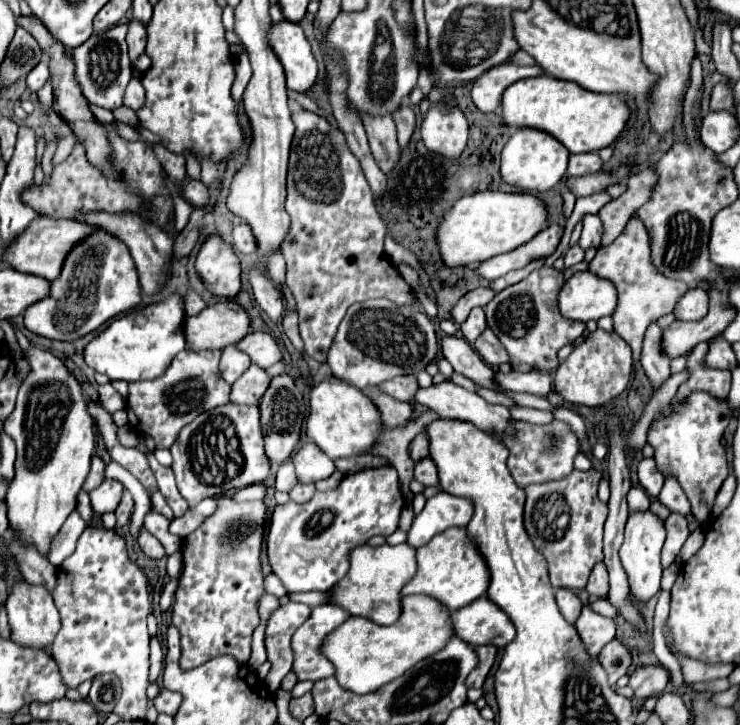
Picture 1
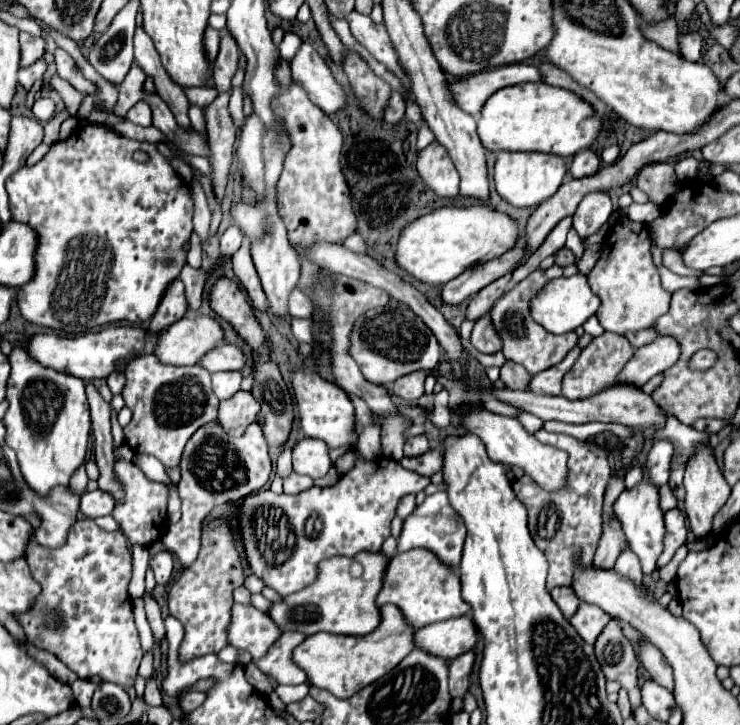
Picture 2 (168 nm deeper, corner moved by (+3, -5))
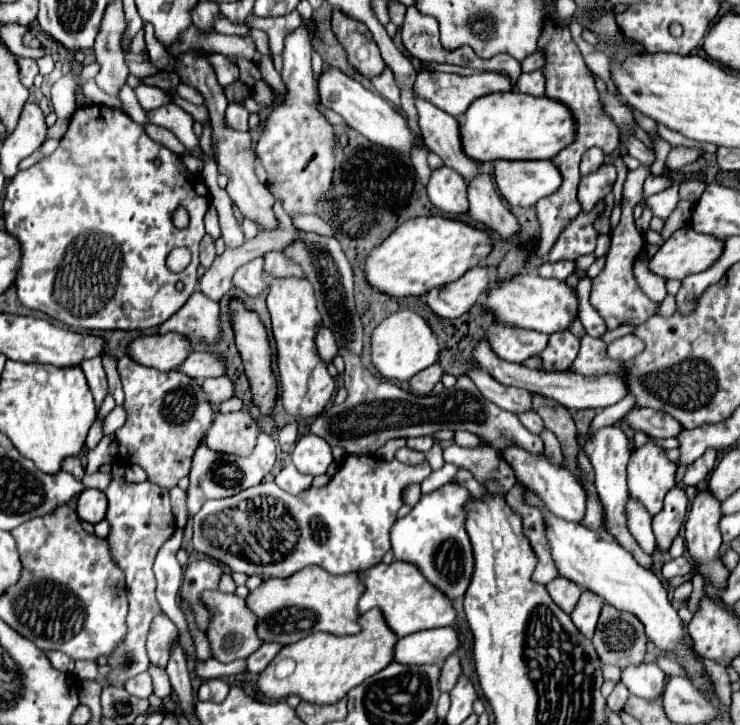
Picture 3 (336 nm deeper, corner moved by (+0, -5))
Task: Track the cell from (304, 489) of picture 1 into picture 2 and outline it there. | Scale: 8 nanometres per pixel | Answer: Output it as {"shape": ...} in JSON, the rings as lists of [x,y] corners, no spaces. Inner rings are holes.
{"shape":[[[291,472],[287,478],[283,478],[283,492],[285,494],[299,494],[311,486],[313,486],[313,478],[297,474],[297,472]]]}

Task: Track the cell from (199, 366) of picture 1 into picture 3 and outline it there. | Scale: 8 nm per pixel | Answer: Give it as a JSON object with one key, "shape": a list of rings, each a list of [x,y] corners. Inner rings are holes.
{"shape":[[[124,356],[118,360],[118,372],[124,386],[124,408],[128,412],[128,420],[116,430],[116,462],[124,466],[138,464],[146,470],[150,482],[174,488],[178,480],[190,472],[194,450],[212,424],[212,404],[204,398],[200,382],[180,374],[180,370],[160,372]]]}

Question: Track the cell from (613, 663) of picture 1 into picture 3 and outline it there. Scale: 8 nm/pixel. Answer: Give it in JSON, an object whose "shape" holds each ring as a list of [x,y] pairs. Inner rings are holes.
{"shape":[[[606,604],[602,608],[592,642],[604,664],[616,664],[618,668],[624,668],[644,662],[648,640],[638,618]]]}

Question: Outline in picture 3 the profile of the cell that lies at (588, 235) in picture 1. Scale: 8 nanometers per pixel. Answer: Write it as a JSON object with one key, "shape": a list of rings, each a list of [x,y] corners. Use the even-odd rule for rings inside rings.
{"shape":[[[604,164],[594,174],[582,176],[578,184],[578,198],[584,212],[592,212],[606,194],[612,192],[612,186],[616,182],[616,168],[614,164]]]}

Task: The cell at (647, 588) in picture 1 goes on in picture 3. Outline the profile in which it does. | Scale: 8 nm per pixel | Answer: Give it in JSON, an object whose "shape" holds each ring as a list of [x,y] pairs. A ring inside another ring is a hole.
{"shape":[[[648,440],[646,446],[632,452],[628,464],[628,492],[654,516],[662,510],[666,492],[674,488],[674,474],[676,464],[664,456],[662,448]]]}

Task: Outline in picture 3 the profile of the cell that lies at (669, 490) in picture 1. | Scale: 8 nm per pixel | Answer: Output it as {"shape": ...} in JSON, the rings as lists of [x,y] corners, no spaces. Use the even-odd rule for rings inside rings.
{"shape":[[[708,450],[708,454],[702,454],[696,462],[688,464],[686,474],[682,478],[684,486],[696,486],[698,482],[702,482],[706,474],[714,468],[714,460],[716,460],[716,450]]]}

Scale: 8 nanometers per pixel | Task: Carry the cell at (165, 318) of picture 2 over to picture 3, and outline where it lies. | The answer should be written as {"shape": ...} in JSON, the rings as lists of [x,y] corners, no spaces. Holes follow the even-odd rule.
{"shape":[[[194,290],[192,298],[164,322],[158,332],[178,332],[192,342],[214,342],[218,338],[218,302]]]}

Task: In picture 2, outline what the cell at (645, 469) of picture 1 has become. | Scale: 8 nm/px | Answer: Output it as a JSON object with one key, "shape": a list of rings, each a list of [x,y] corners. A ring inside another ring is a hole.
{"shape":[[[657,440],[653,444],[649,456],[647,456],[645,470],[657,486],[663,486],[663,484],[669,482],[669,466],[671,466],[673,452],[675,450],[673,450],[673,444],[669,440]]]}

